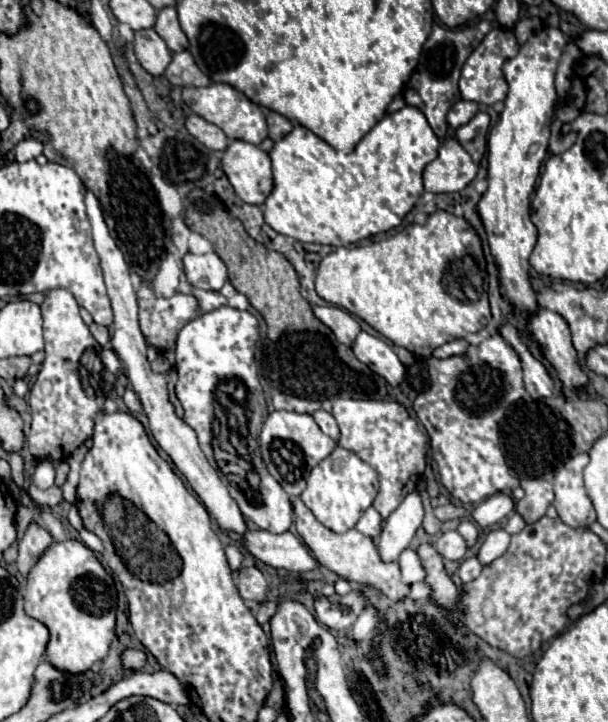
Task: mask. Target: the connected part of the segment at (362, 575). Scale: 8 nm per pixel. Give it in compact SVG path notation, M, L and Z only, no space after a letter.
M299 498L293 500L293 510L295 510L295 526L297 526L299 536L309 546L309 550L313 552L313 556L319 560L321 566L329 568L331 572L335 572L337 576L341 576L345 580L351 580L351 582L357 582L361 586L371 586L371 588L379 590L391 602L401 602L409 596L409 586L403 586L403 582L399 578L399 564L397 562L383 562L379 558L377 546L373 544L371 538L357 532L355 528L347 530L343 534L331 532L313 516L313 512Z

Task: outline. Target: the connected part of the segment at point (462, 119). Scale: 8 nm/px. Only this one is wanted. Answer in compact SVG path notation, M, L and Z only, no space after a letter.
M459 100L447 114L447 122L451 128L459 128L463 124L467 124L475 114L479 112L479 104L477 102L469 102L469 100Z

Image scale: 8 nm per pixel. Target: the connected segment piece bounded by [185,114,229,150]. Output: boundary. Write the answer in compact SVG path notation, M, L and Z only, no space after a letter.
M191 114L191 116L187 118L185 126L187 126L189 134L193 134L199 142L203 142L203 144L205 144L207 148L211 148L211 150L225 150L225 148L229 146L229 140L227 140L227 136L223 134L223 130L217 128L215 124L211 124L211 122L203 120L203 118L197 116L197 114Z

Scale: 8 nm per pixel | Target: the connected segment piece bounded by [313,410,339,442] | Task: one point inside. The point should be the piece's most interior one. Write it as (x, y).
(325, 421)

